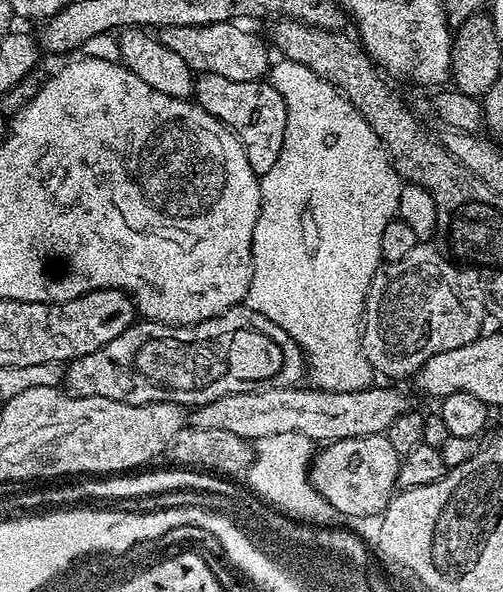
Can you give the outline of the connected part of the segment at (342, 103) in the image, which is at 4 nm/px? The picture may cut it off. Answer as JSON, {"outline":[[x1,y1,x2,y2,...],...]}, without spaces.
{"outline":[[278,59,269,68,268,80,286,104,286,126,284,127,284,147,280,147,280,156,276,158,276,164,267,173,261,174,258,186,260,187,260,215,256,221,256,227,252,233,252,283,248,287,248,295,245,304,260,315,272,319,276,327,284,327,292,339,300,346,306,359,309,384,315,389,327,389,330,393,340,391,360,391,371,388,372,379,376,374,373,367,362,350,362,317,366,313,366,300,372,279,376,271,383,264,380,251,380,238,384,235,384,227,398,216,398,204,400,203,400,191,404,184,398,172,390,164,390,156,386,154,386,148,381,139,368,127,364,115,356,111,356,107,342,94,332,83,320,79,316,71,308,71,295,61]]}

